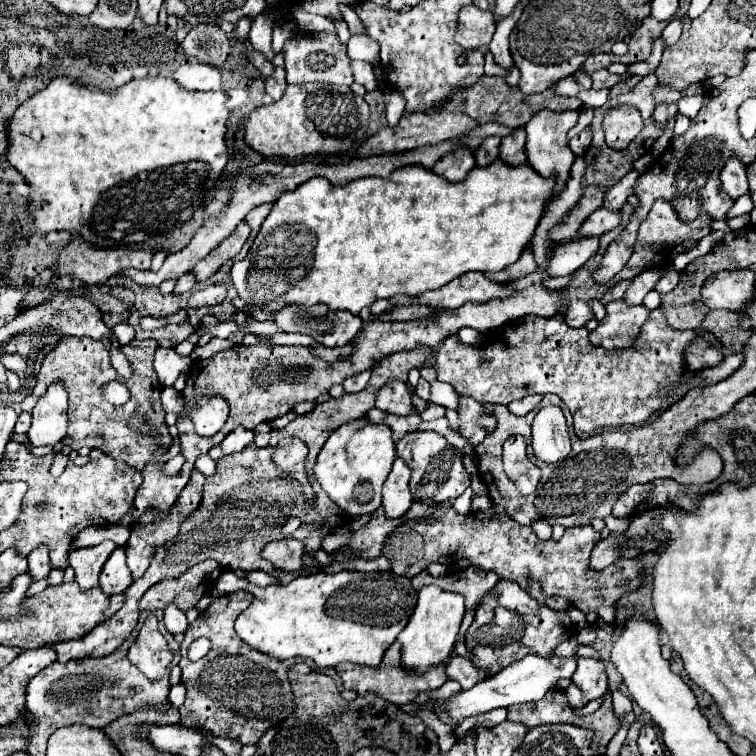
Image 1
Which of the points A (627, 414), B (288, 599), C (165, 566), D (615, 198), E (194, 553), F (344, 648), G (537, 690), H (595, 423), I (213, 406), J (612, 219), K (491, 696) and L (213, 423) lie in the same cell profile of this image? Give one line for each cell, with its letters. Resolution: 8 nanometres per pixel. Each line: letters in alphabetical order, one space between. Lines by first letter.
A H
B F
C E
D
G K
I L
J

